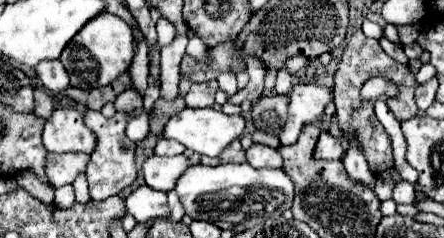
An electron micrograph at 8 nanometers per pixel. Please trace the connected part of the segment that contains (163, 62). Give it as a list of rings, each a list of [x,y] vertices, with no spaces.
[[[176,36],[176,40],[162,48],[160,52],[160,82],[162,82],[162,98],[174,100],[178,96],[178,80],[180,80],[180,62],[184,58],[184,50],[188,44],[188,36]]]

